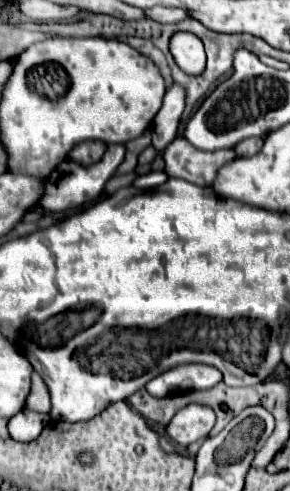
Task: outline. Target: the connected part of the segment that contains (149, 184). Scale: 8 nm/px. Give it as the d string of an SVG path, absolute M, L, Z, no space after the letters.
M152 171L149 175L142 176L142 186L135 186L137 189L148 190L162 185L167 180L164 171Z

